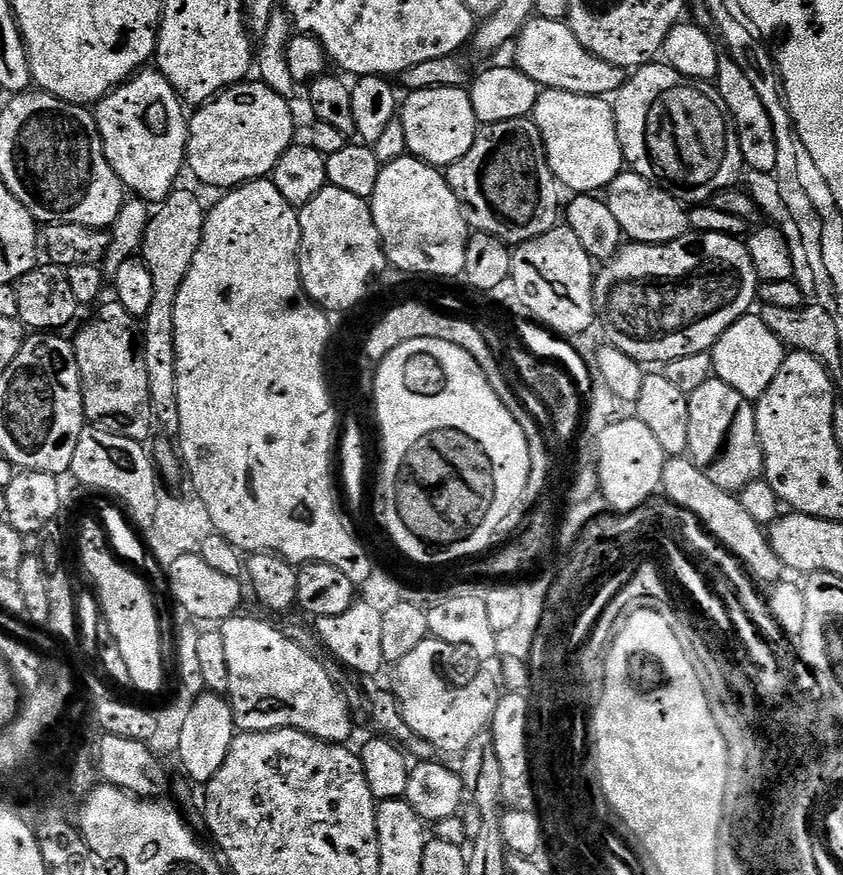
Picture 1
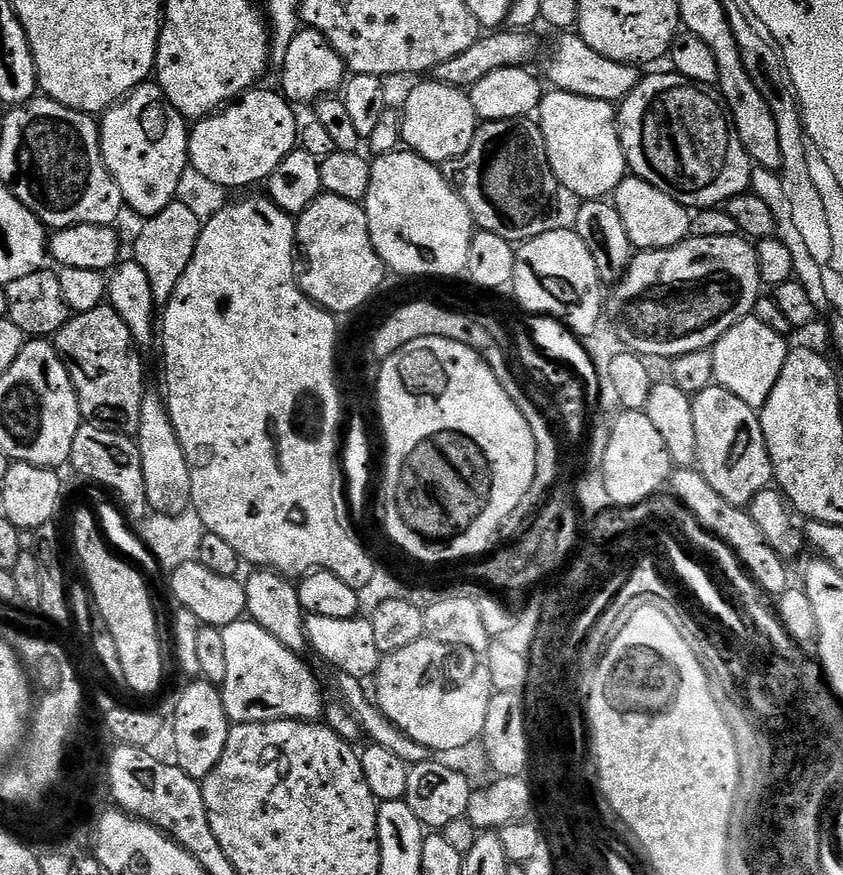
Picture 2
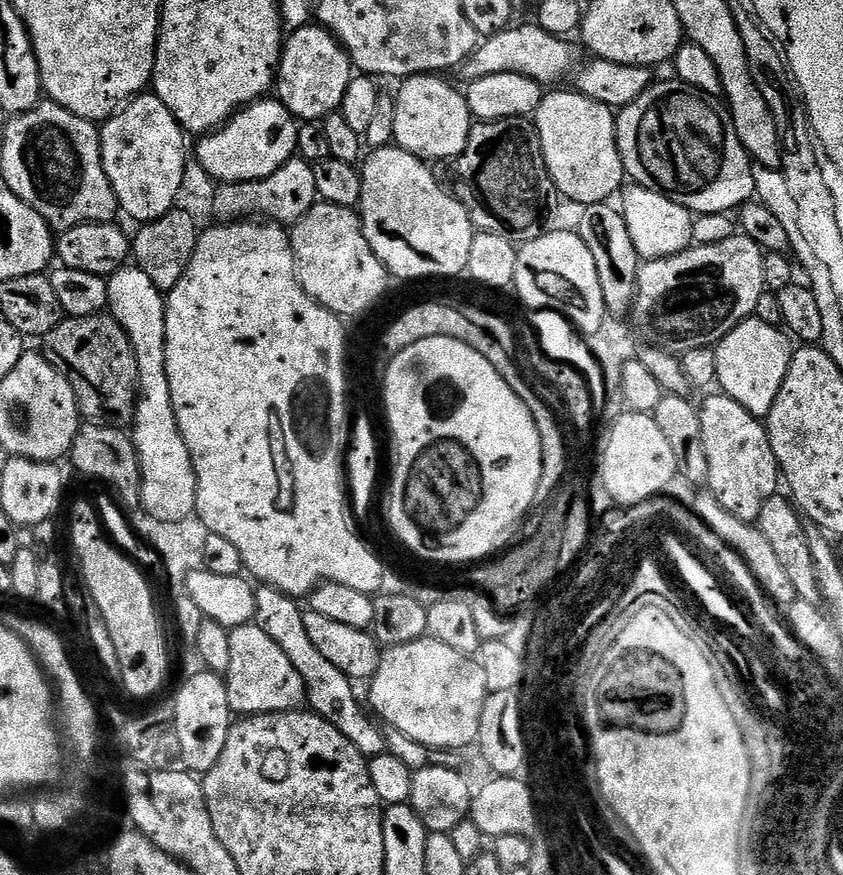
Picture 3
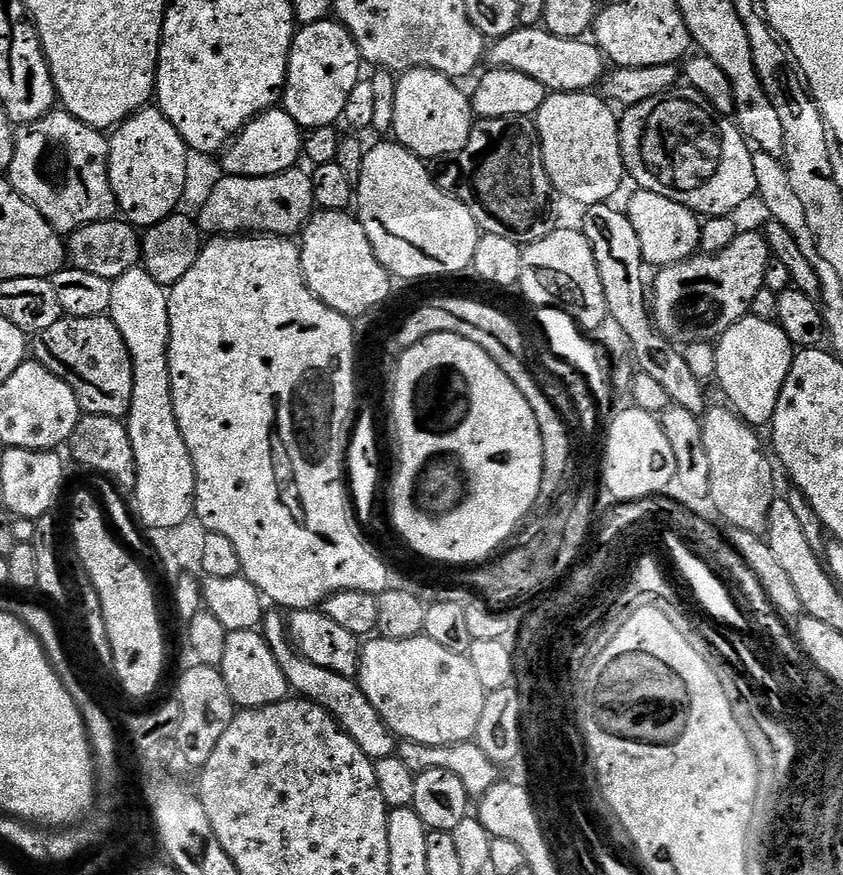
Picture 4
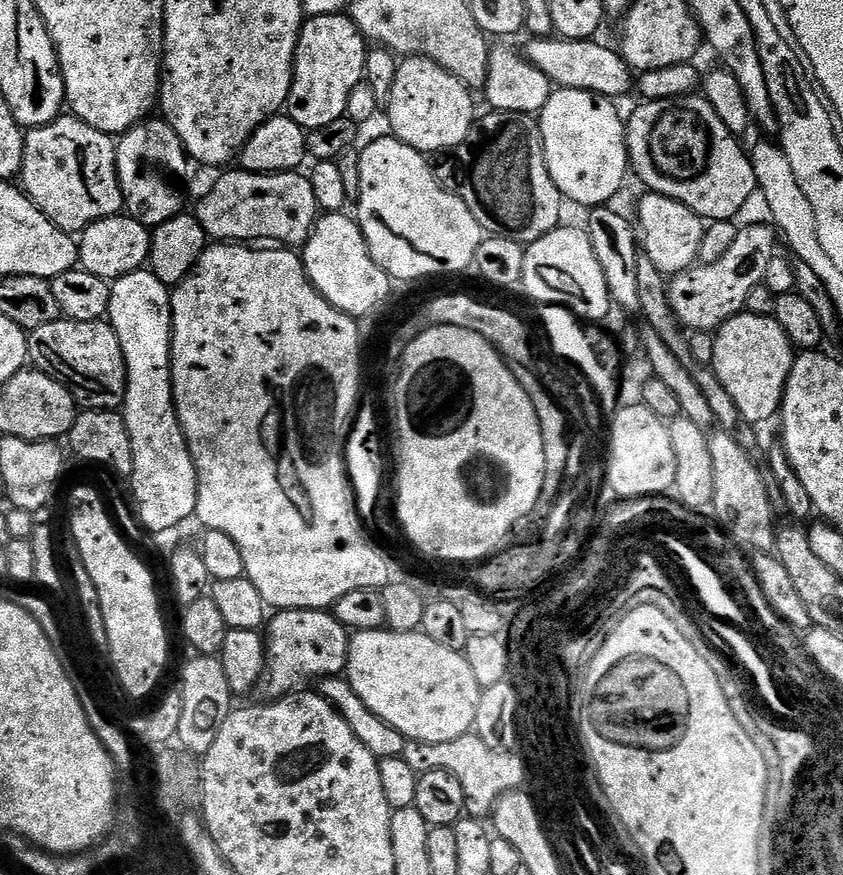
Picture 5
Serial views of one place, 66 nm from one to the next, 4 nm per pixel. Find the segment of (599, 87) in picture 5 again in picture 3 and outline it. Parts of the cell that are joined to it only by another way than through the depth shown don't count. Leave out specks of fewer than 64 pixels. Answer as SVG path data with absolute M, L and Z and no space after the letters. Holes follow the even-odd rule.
M537 23L514 24L506 30L500 31L483 39L474 54L466 58L458 69L458 75L464 82L471 82L490 74L516 73L539 82L541 86L552 86L554 82L564 79L573 73L577 67L578 50L569 39L550 35L548 31Z

